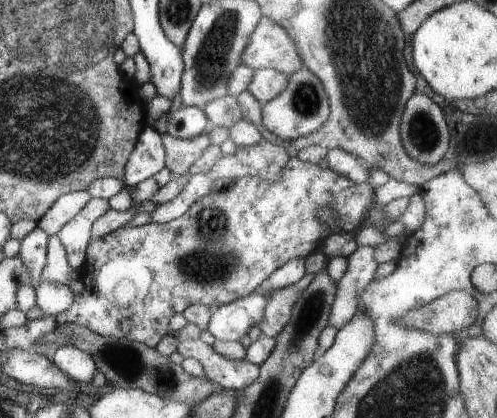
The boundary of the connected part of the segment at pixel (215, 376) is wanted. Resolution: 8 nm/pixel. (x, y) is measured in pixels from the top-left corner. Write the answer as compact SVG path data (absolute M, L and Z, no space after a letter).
M199 338L179 341L176 352L183 357L198 360L204 369L205 377L225 389L238 391L254 382L259 373L259 366L248 362L245 358L240 360L224 358Z

